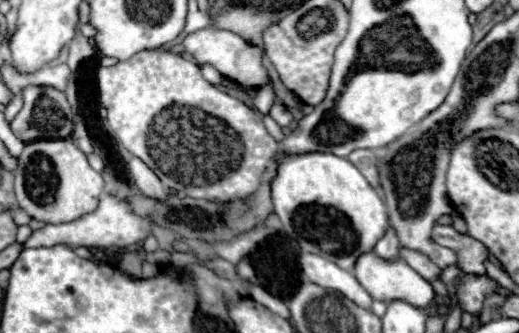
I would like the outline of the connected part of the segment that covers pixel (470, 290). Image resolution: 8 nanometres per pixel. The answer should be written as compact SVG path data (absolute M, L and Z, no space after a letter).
M460 275L460 283L456 289L456 295L452 295L452 303L460 301L464 311L470 311L472 315L478 315L482 311L484 299L494 293L496 289L496 281L492 281L490 277L484 275Z

